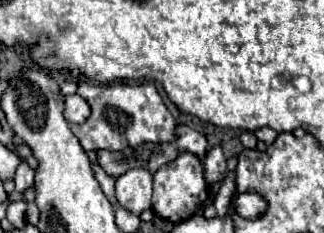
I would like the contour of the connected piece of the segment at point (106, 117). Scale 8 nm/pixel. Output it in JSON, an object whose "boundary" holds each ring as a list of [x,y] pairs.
{"boundary":[[[79,82],[77,94],[91,106],[91,116],[83,124],[73,124],[71,130],[85,150],[111,150],[119,152],[143,142],[173,142],[177,138],[177,122],[167,110],[155,84],[91,84]]]}

